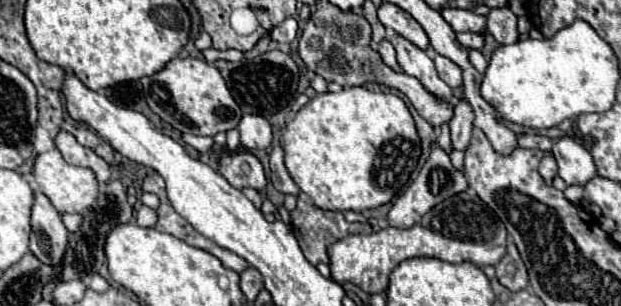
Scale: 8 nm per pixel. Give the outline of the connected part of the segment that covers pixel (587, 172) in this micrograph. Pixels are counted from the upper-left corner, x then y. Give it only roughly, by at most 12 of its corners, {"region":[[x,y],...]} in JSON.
{"region":[[571,136],[553,140],[559,176],[583,186],[597,174],[591,154]]}

